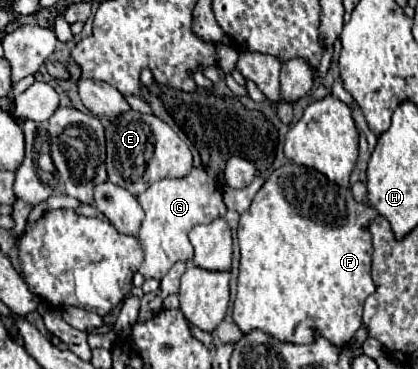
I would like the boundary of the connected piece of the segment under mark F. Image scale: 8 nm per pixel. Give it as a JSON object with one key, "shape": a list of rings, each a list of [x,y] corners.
{"shape":[[[286,164],[274,170],[254,196],[252,206],[240,216],[238,224],[242,258],[232,318],[242,334],[262,330],[290,344],[312,344],[316,336],[322,336],[338,348],[348,346],[362,326],[364,302],[374,292],[374,282],[370,278],[372,234],[368,230],[374,218],[376,212],[356,202],[348,188],[330,182],[312,168]]]}

